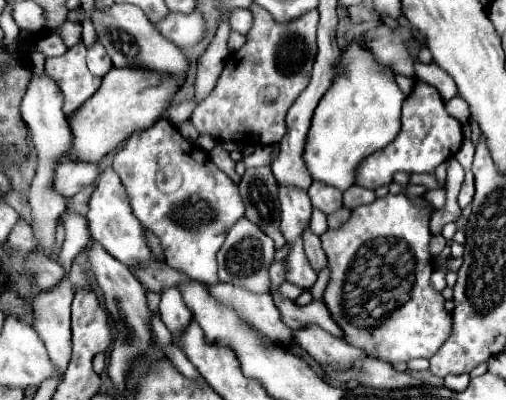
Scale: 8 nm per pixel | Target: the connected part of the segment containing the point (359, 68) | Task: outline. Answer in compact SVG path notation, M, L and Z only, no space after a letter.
M351 45L347 51L343 51L341 57L341 73L337 73L335 83L331 85L331 89L323 95L323 99L319 101L313 121L311 121L311 129L307 133L307 141L305 141L305 167L309 169L311 179L321 181L325 185L337 187L339 191L347 191L353 183L355 183L355 175L357 175L357 167L361 165L361 161L365 157L369 157L371 153L387 147L401 131L401 103L405 99L405 95L401 93L401 89L397 87L395 79L393 79L393 69L379 65L365 47L361 45Z

